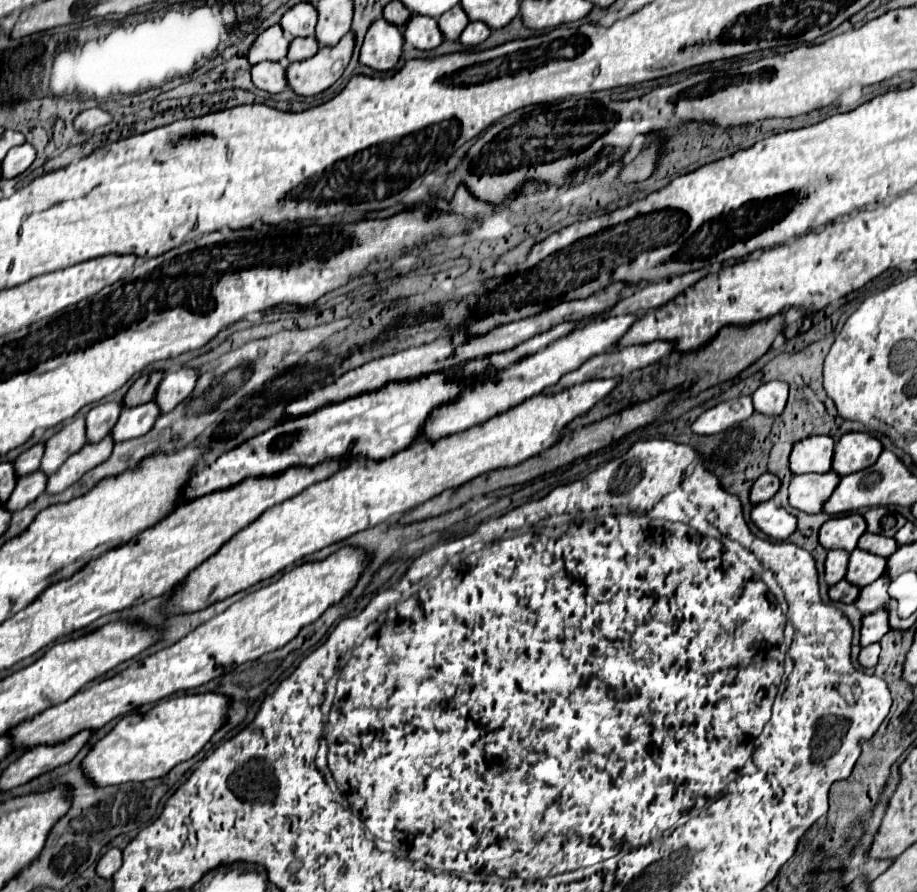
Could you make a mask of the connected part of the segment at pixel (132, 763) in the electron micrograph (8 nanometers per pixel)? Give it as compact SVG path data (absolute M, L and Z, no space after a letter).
M220 692L172 696L144 714L124 716L112 732L94 744L82 768L98 786L142 782L166 776L176 764L194 758L206 742L228 722L230 696Z

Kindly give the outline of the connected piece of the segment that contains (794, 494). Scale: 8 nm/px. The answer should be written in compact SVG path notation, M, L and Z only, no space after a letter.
M836 472L794 476L788 486L790 506L806 514L818 514L826 498L830 498L834 488L838 486L838 480L840 476Z

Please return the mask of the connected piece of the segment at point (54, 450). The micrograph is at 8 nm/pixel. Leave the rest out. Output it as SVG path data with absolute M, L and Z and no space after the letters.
M76 418L46 442L46 450L40 462L40 472L52 476L66 462L66 458L78 452L84 444L86 444L84 418Z

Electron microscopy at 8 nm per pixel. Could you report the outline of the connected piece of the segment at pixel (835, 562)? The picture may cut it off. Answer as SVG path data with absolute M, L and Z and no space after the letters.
M828 552L826 556L826 574L824 574L824 580L828 586L840 582L846 574L846 564L848 564L848 552Z

